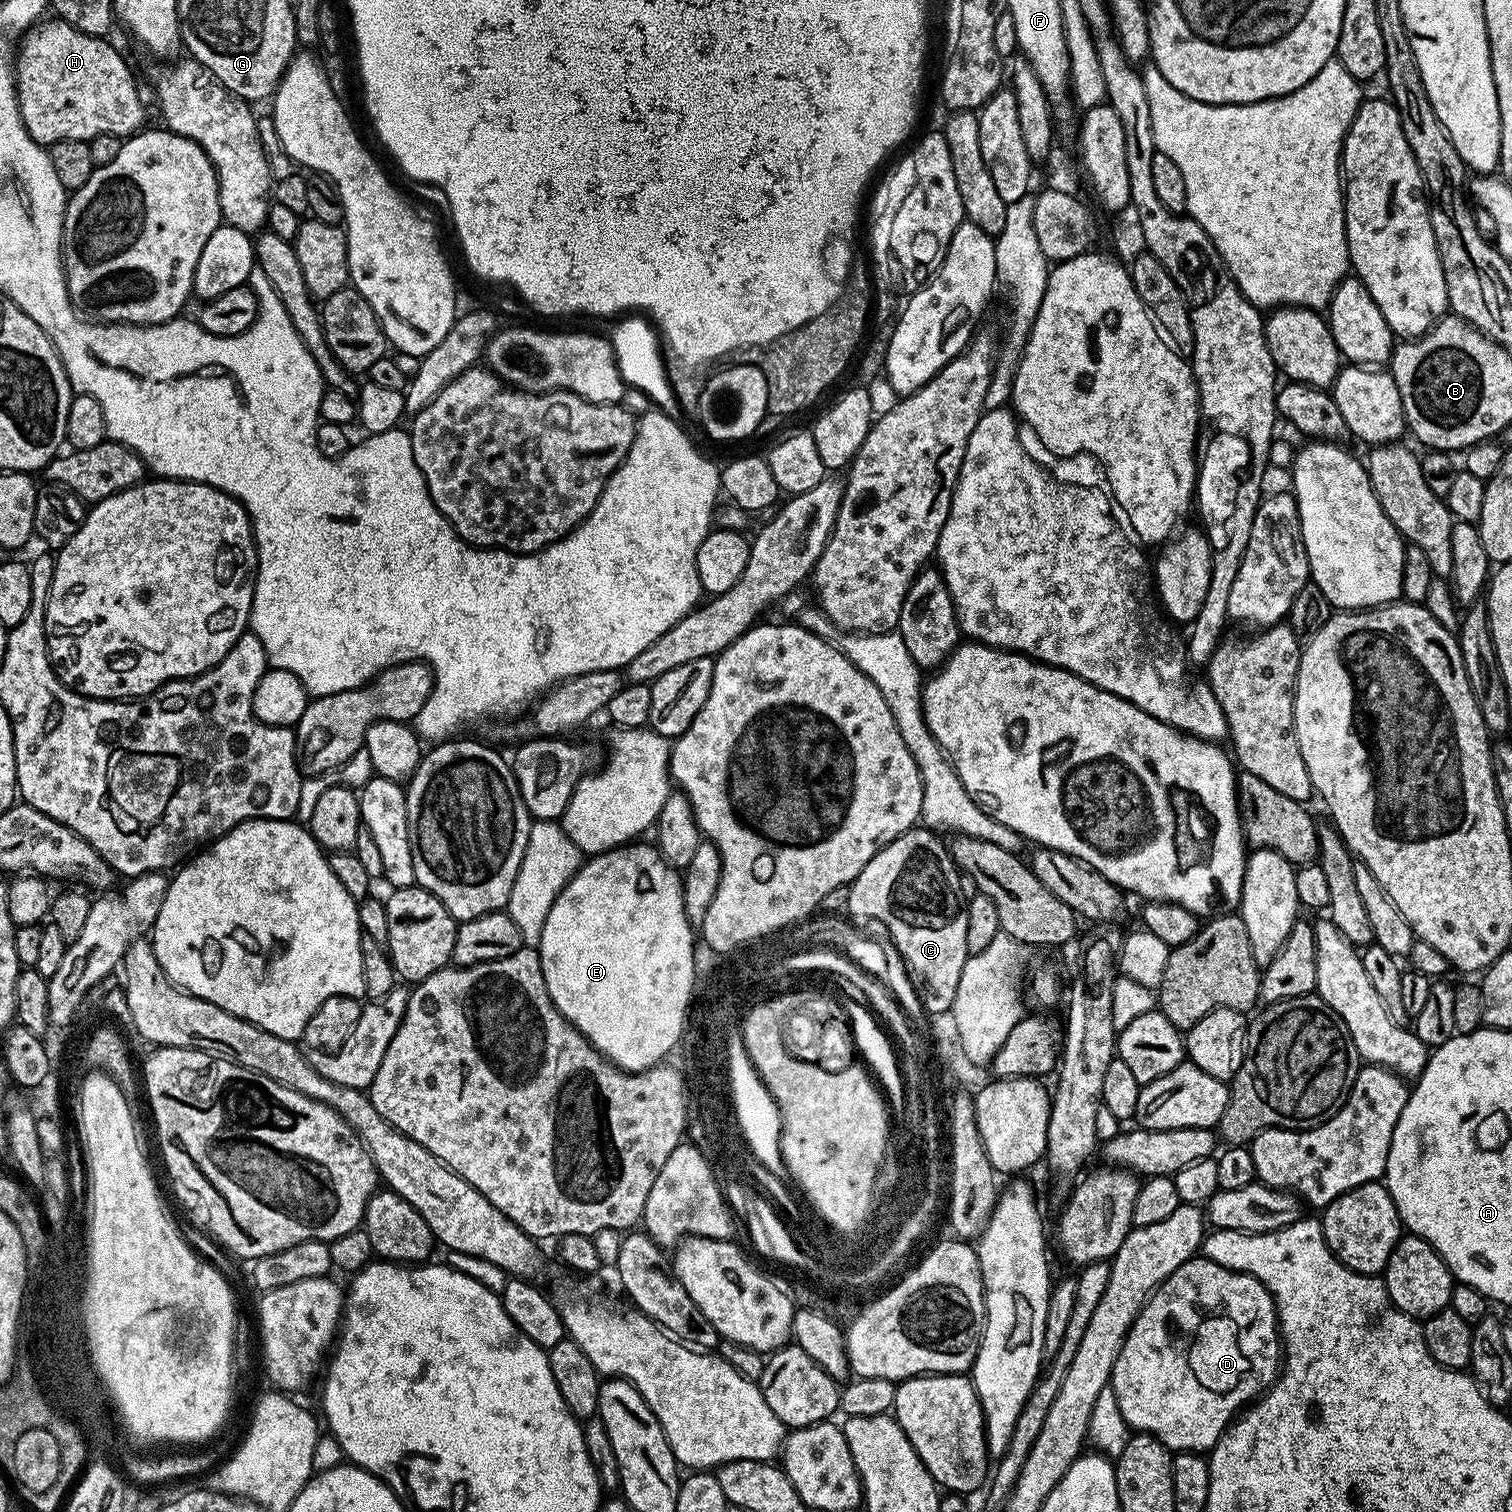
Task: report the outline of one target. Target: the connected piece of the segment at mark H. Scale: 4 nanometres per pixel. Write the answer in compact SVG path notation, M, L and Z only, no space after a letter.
M59 18L48 19L33 24L14 52L16 100L30 138L50 146L63 140L90 141L98 134L127 138L141 131L144 104L123 54L107 39L82 34Z

